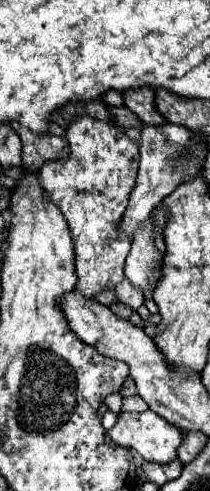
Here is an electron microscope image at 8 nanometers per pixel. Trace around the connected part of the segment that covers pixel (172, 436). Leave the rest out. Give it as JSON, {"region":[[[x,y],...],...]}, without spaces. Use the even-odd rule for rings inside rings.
{"region":[[[152,410],[142,414],[120,414],[108,436],[120,446],[130,446],[140,452],[146,462],[156,464],[168,464],[176,460],[176,448],[182,442],[182,432],[164,418],[156,416]]]}

